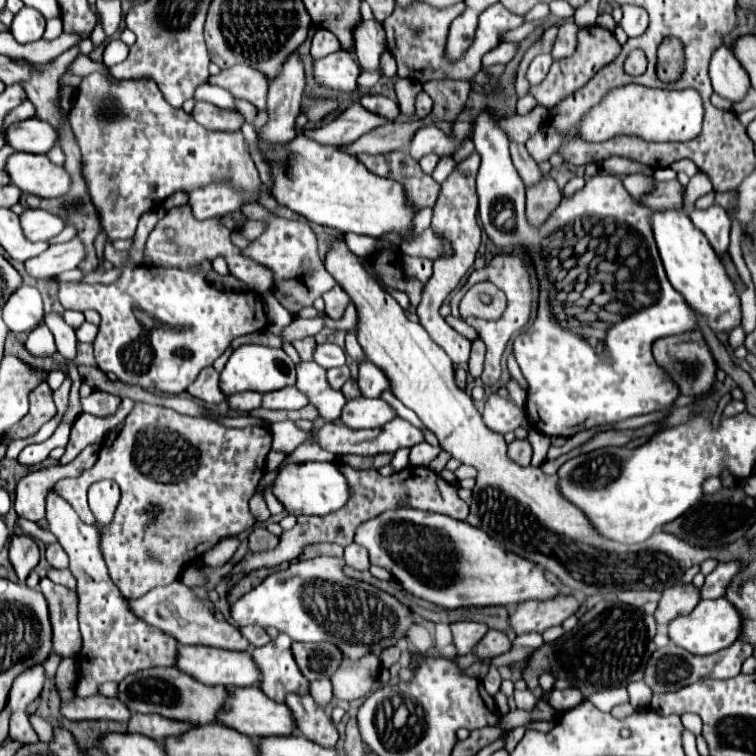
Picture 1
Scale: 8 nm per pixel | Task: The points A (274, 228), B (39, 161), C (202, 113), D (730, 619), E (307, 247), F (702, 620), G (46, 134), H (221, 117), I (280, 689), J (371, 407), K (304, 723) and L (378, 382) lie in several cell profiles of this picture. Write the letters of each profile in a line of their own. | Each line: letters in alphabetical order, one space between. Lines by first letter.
A E
B
C H
D F
G
I
J
K
L

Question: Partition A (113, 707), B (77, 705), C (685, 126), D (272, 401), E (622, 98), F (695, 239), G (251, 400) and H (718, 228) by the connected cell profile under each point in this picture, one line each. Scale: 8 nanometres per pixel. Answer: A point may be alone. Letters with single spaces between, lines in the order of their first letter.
A B
C E
D
F
G
H

